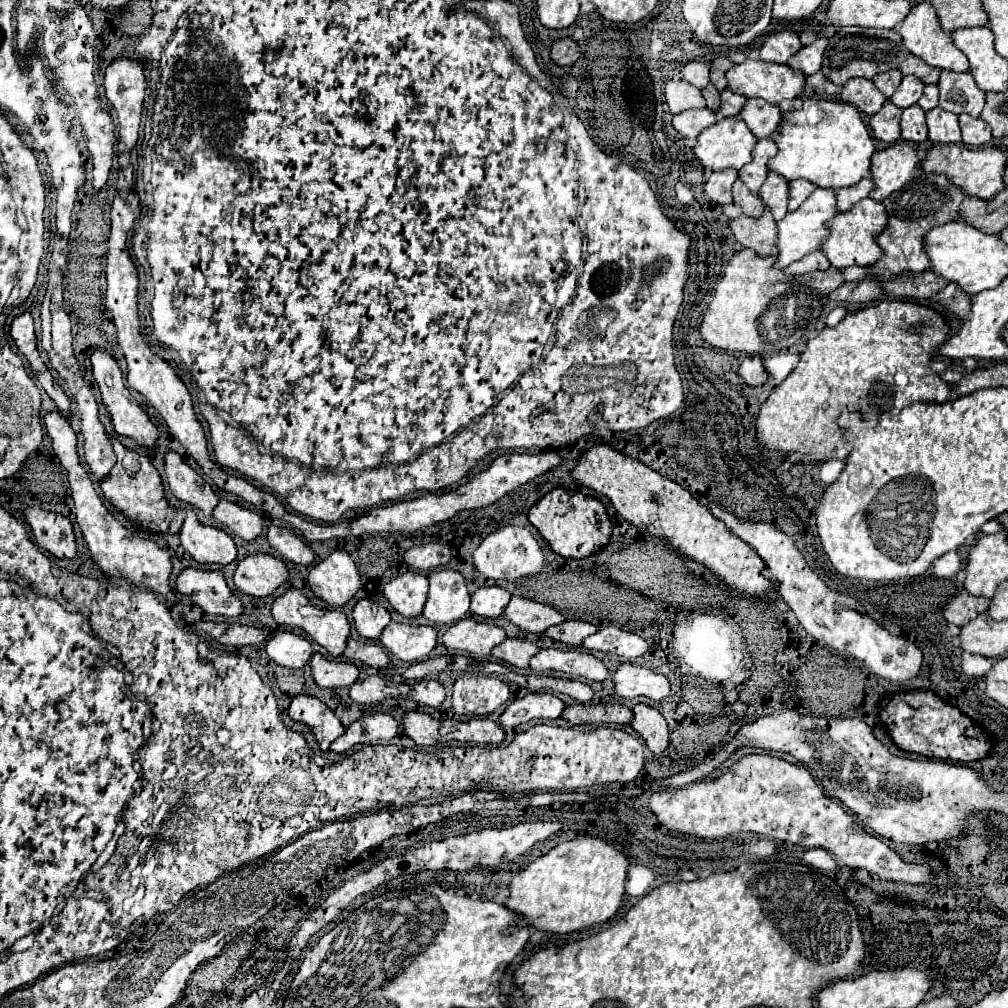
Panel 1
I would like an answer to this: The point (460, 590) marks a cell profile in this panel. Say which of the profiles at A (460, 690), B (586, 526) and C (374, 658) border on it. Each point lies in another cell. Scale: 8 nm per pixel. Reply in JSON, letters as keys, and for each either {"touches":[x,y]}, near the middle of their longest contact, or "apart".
{"A":"apart","B":"apart","C":"apart"}

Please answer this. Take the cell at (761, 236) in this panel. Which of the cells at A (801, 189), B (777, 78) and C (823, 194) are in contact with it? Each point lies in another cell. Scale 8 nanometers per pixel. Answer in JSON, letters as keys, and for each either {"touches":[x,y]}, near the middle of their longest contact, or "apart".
{"A":"apart","B":"apart","C":{"touches":[776,237]}}

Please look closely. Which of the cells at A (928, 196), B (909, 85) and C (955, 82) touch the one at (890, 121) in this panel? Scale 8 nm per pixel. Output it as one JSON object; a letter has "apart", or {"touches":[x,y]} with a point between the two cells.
{"A":"apart","B":{"touches":[895,104]},"C":"apart"}

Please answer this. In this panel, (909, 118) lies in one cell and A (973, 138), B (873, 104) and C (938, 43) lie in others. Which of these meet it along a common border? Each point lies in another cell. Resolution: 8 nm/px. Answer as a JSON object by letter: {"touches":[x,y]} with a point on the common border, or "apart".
{"A":"apart","B":"apart","C":"apart"}

